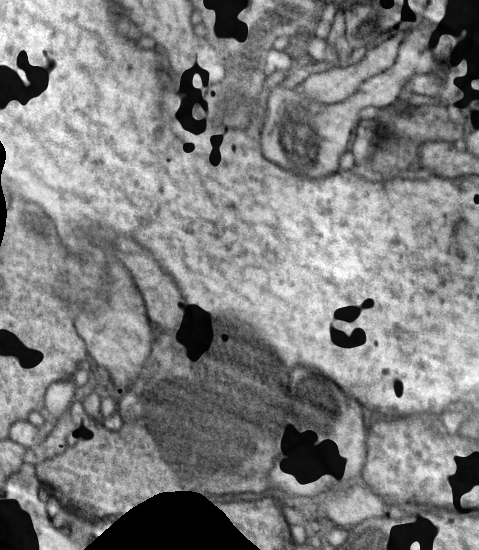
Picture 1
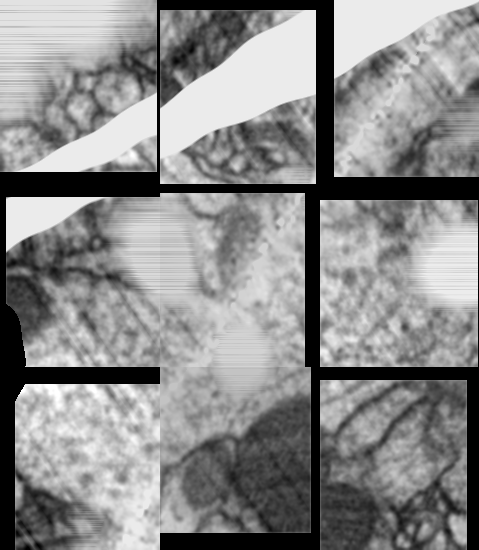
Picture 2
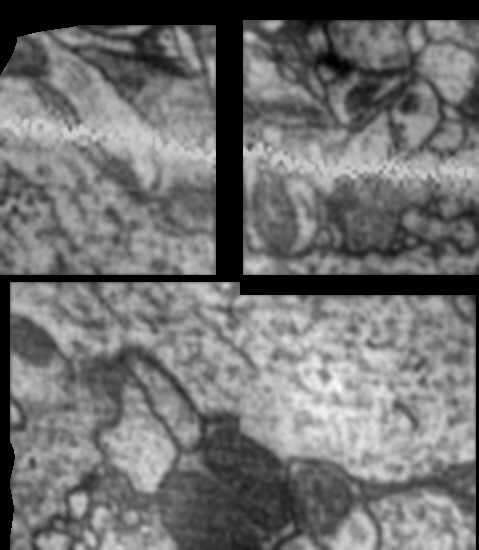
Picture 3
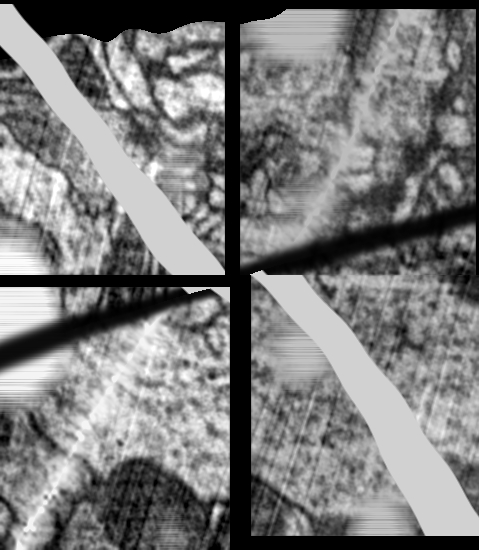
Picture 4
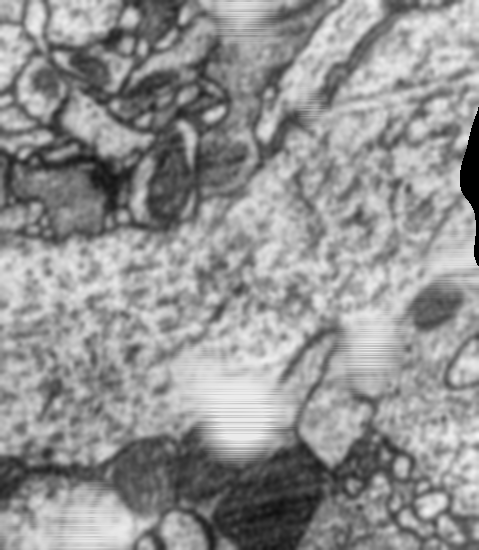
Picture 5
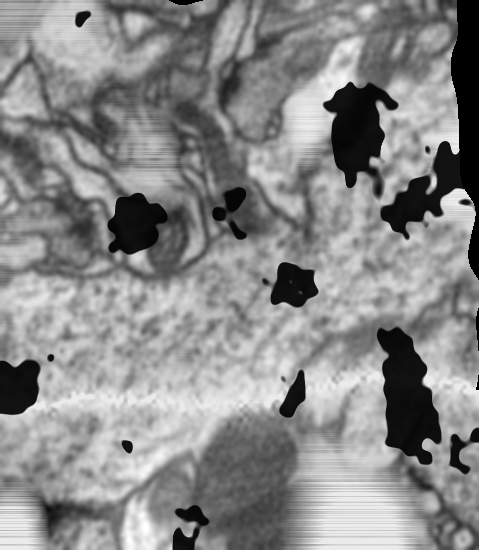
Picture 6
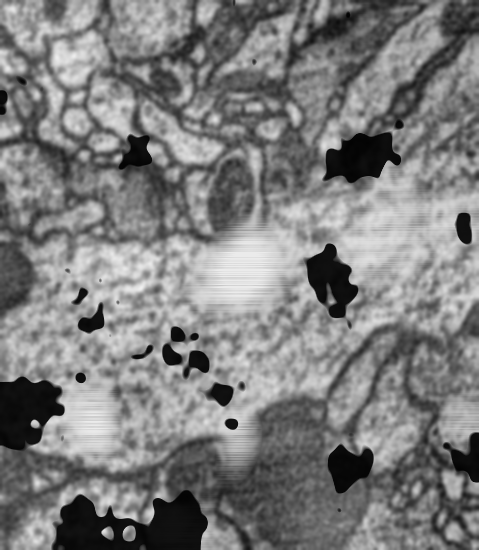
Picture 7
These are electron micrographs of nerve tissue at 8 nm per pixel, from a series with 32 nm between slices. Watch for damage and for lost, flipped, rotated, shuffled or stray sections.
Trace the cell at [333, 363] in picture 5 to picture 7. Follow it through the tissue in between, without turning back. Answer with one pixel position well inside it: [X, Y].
[391, 425]

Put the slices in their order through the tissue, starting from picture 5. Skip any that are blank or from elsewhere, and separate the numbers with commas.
5, 3, 7, 2, 1, 6, 4

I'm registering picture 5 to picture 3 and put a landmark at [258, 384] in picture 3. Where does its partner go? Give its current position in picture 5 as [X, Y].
[197, 355]

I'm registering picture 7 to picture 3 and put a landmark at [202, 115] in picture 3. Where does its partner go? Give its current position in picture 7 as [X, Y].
[294, 81]

